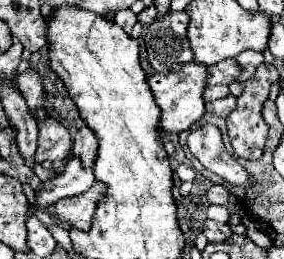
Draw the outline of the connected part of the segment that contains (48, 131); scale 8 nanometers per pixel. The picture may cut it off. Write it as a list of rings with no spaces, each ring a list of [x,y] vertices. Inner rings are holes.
[[[46,117],[44,123],[38,123],[40,127],[40,139],[38,139],[38,151],[36,151],[36,161],[58,161],[66,159],[72,149],[72,135],[70,131],[52,117]]]

